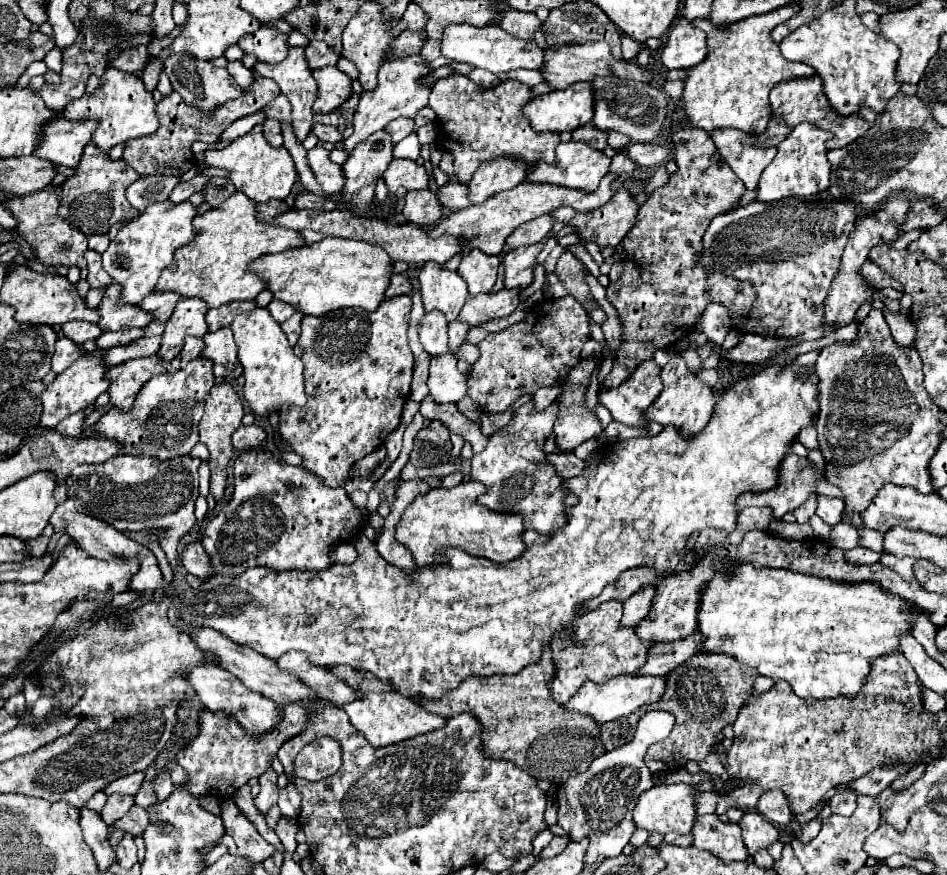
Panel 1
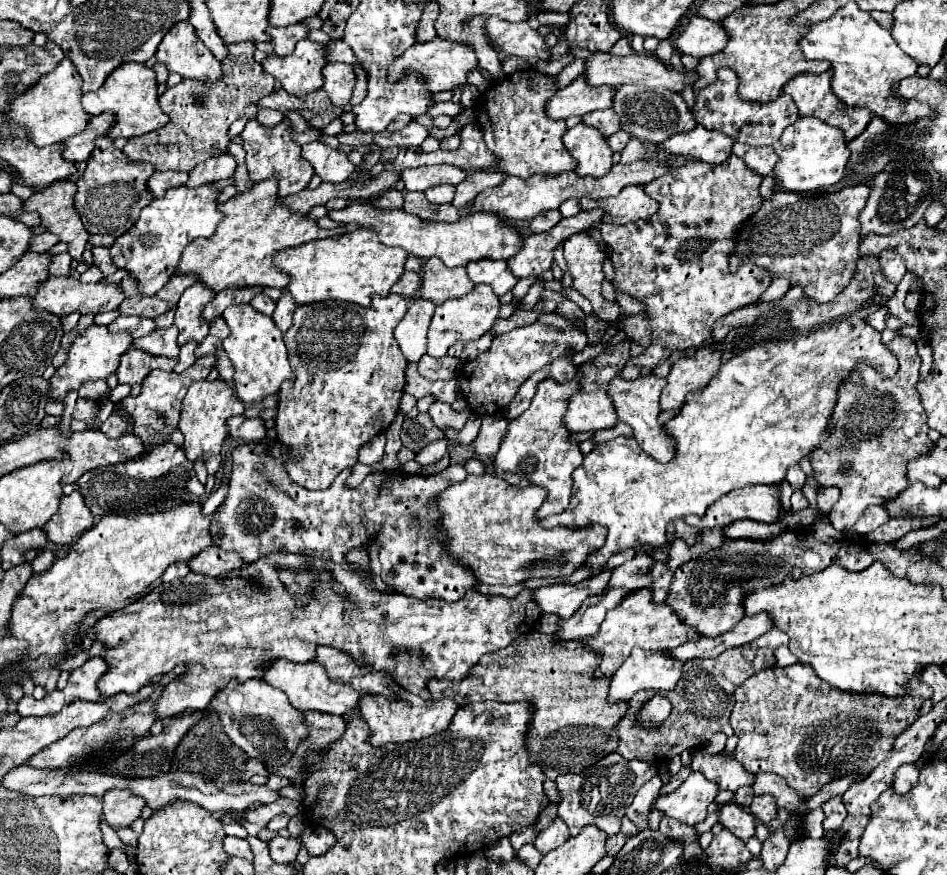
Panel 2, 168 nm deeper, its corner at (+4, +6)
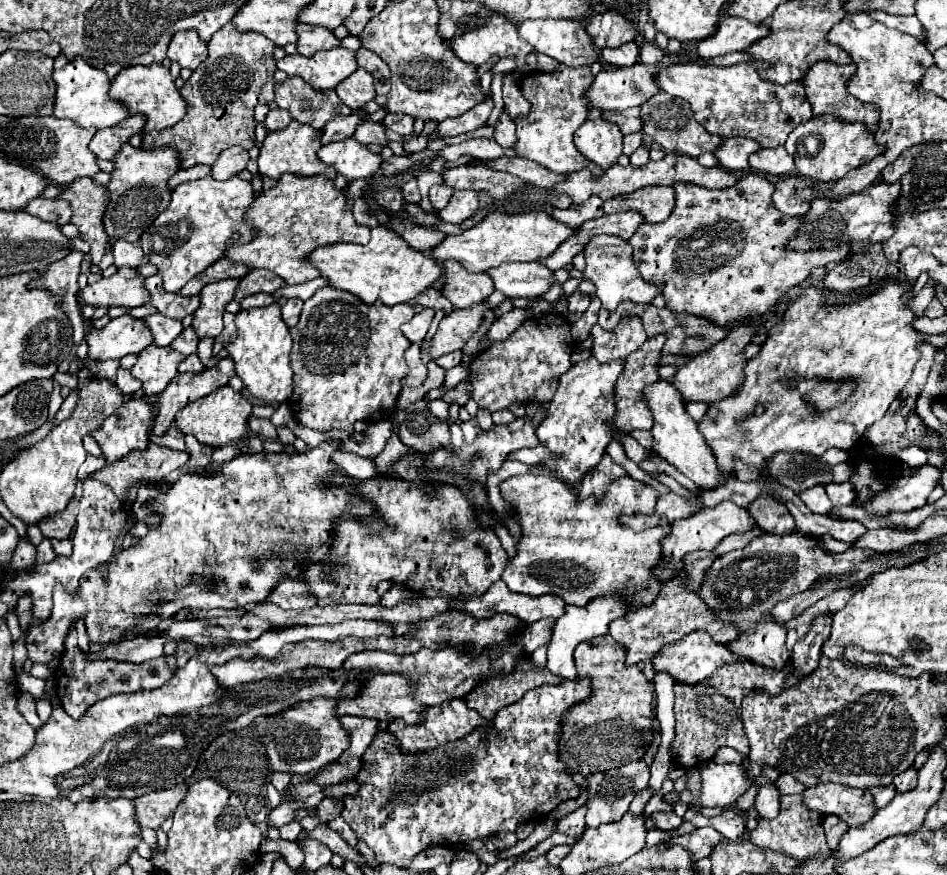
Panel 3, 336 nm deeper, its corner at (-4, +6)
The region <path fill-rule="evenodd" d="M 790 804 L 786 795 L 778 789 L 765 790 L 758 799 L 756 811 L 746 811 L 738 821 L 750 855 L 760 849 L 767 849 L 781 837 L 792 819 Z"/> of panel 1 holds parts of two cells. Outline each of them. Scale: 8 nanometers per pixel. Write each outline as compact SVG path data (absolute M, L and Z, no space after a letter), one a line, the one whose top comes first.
M778 789L765 790L757 801L756 811L759 812L759 815L765 817L770 824L779 828L781 832L789 827L793 814L786 795Z
M746 811L738 825L751 856L760 849L767 849L781 837L779 828L766 821L757 811Z

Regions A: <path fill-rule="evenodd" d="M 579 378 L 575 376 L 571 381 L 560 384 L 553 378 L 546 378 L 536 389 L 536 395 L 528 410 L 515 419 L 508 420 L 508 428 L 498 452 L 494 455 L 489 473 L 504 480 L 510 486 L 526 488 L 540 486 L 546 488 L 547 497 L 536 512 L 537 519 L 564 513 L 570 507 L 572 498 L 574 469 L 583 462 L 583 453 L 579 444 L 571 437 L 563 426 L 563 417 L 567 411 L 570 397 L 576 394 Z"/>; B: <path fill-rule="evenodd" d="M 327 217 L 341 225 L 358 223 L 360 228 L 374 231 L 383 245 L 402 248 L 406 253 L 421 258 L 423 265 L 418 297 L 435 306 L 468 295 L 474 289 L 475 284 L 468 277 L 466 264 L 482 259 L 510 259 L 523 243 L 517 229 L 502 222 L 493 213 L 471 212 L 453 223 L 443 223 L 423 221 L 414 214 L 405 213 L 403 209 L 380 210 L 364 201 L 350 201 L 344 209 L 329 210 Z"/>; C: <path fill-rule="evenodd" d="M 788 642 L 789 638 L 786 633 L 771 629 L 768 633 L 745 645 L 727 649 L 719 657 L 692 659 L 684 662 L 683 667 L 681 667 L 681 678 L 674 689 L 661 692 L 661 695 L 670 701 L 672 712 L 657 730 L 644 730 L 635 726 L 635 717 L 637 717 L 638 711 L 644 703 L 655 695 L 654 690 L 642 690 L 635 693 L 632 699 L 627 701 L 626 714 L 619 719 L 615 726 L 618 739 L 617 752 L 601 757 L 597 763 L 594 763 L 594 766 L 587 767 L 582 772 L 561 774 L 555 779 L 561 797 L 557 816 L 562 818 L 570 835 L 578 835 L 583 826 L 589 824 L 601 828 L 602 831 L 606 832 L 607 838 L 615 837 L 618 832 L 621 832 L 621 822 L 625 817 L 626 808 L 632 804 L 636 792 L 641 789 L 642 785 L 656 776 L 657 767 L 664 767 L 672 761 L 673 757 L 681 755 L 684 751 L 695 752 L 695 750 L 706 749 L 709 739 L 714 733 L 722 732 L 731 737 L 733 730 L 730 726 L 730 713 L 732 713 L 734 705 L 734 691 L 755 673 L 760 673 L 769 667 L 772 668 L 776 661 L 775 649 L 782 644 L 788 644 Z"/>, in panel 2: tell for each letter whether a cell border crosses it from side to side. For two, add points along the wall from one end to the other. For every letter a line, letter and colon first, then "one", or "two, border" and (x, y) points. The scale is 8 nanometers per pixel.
A: one
B: two, border (423, 261), (430, 256), (436, 256), (447, 266), (464, 267)
C: two, border (616, 752), (626, 758), (645, 760), (656, 768)

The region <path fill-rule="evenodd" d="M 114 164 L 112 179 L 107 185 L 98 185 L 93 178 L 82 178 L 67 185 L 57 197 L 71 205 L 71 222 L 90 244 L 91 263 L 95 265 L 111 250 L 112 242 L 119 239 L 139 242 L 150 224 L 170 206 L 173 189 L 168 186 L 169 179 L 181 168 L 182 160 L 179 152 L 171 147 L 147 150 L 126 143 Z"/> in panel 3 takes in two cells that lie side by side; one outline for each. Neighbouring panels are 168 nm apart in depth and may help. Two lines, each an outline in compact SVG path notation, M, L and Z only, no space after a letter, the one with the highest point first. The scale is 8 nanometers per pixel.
M126 143L119 150L114 164L112 179L105 185L109 204L103 216L104 229L112 242L119 239L139 242L150 224L170 206L173 189L168 186L169 179L181 168L182 160L179 152L171 147L147 150Z
M82 178L67 185L57 199L65 200L73 210L71 222L77 225L84 241L90 244L91 263L98 265L111 250L112 241L103 224L109 193L93 178Z

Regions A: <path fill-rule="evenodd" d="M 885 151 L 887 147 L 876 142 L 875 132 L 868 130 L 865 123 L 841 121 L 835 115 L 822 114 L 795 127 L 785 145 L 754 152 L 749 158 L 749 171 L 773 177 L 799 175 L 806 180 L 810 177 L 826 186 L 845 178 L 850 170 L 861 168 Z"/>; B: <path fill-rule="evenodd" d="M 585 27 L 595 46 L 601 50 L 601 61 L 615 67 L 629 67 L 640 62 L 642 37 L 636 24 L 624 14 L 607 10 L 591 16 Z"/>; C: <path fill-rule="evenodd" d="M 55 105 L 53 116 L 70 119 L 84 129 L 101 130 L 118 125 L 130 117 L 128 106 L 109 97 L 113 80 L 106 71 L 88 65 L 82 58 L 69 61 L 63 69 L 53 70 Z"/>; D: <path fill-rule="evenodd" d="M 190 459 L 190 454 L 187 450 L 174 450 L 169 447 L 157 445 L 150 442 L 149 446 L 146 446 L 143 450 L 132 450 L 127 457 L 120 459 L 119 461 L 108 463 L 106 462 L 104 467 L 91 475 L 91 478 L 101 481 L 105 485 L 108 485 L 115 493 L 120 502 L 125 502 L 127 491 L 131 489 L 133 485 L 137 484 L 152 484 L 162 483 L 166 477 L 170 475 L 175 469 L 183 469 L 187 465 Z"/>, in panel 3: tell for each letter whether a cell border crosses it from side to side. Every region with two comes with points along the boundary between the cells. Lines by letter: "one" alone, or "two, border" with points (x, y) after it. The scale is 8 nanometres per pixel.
A: two, border (783, 145), (793, 159), (796, 174)
B: two, border (639, 41), (628, 41), (618, 46), (600, 49)
C: one
D: one

